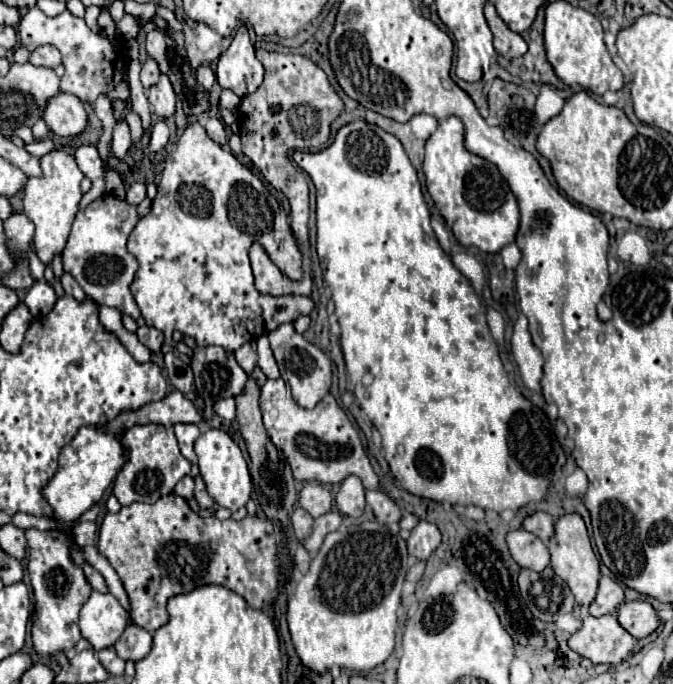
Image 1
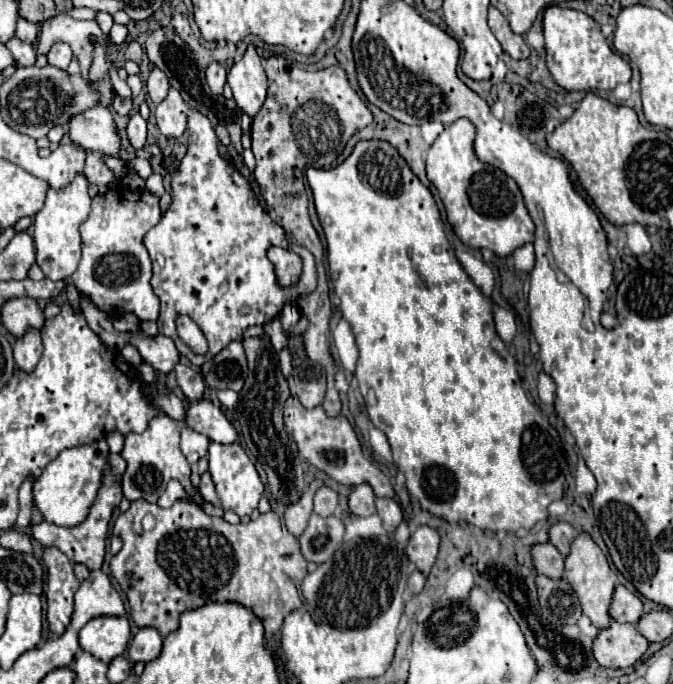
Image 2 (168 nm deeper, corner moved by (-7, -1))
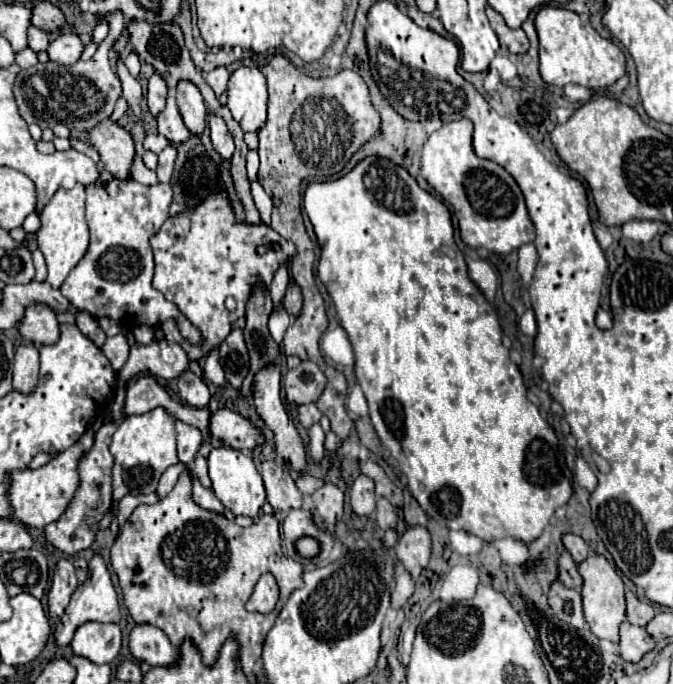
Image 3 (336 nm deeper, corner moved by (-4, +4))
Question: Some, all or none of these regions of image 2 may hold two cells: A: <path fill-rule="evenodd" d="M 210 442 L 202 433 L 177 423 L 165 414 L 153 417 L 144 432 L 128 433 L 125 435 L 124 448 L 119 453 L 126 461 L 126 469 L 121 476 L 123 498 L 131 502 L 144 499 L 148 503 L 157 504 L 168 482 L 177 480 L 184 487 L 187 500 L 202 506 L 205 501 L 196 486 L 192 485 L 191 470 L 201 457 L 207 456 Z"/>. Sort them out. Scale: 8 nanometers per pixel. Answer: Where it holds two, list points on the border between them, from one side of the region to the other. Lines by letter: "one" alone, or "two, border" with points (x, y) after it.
A: two, border (182, 425), (180, 427), (179, 446), (181, 453), (191, 467)

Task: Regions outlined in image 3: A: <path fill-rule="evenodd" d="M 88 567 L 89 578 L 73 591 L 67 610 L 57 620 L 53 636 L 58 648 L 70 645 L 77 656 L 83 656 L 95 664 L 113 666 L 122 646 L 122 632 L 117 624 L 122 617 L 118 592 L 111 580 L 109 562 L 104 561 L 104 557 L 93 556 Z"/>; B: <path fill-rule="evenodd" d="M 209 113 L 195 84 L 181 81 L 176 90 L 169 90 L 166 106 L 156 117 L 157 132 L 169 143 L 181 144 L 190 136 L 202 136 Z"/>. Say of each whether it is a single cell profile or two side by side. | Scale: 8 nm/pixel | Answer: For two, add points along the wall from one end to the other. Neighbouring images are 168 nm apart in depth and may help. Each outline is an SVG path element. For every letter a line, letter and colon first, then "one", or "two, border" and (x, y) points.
A: two, border (116, 623), (96, 620), (85, 621), (74, 632), (70, 645)
B: two, border (175, 90), (176, 106), (184, 126), (191, 135)

